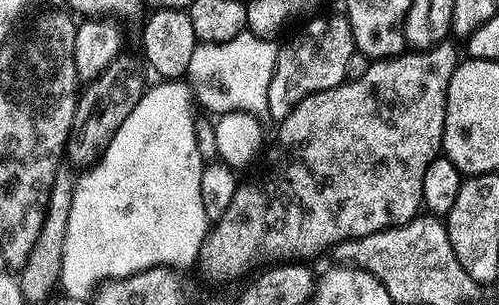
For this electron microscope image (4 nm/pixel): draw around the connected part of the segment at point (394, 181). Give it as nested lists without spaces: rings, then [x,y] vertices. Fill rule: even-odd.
[[[444,42],[435,48],[425,48],[422,50],[407,50],[403,55],[389,60],[376,60],[368,63],[367,69],[359,77],[348,78],[343,83],[333,86],[329,90],[321,90],[317,94],[309,94],[283,120],[278,121],[275,135],[258,165],[256,176],[251,176],[247,181],[240,183],[233,194],[233,202],[221,214],[219,220],[210,225],[207,237],[203,240],[203,245],[199,251],[197,269],[211,284],[231,284],[234,280],[239,280],[242,276],[250,277],[256,270],[266,269],[268,266],[285,264],[288,262],[307,262],[310,256],[319,256],[323,251],[334,249],[337,244],[344,244],[346,240],[360,240],[369,234],[377,234],[386,228],[395,228],[399,224],[408,224],[420,215],[423,208],[423,183],[425,182],[425,170],[429,170],[429,162],[433,162],[435,157],[440,155],[443,147],[443,131],[445,130],[445,106],[447,105],[447,91],[449,90],[449,78],[453,78],[453,70],[461,62],[461,52],[451,45],[451,42]],[[277,148],[283,152],[283,162],[285,162],[285,174],[315,174],[315,196],[267,196],[267,170],[273,170],[273,154],[277,156],[275,160],[279,162]]]

